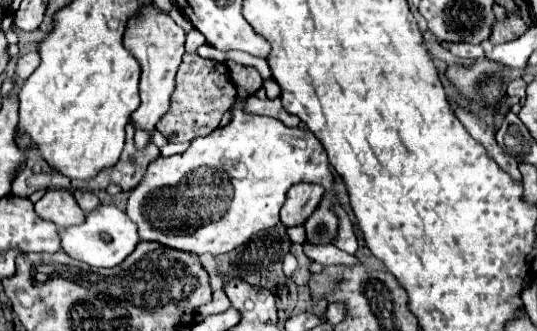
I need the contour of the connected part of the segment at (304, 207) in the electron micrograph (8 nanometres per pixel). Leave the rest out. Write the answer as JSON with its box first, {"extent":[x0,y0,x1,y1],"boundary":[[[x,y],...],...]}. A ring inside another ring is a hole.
{"extent":[280,184,322,226],"boundary":[[[296,184],[286,196],[286,204],[280,210],[280,222],[284,226],[300,226],[316,210],[322,198],[322,186],[318,184]]]}

